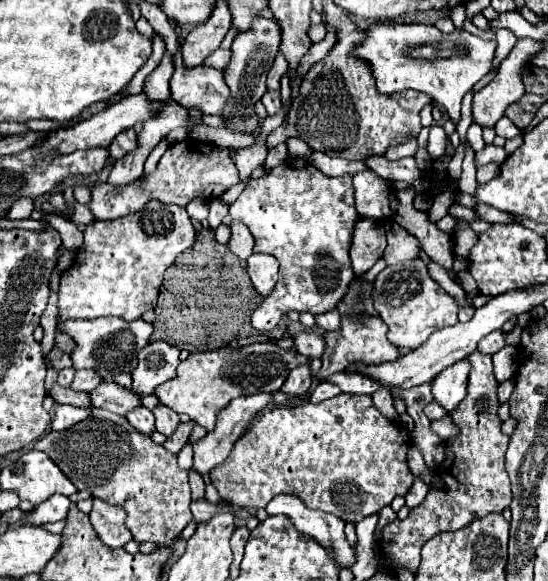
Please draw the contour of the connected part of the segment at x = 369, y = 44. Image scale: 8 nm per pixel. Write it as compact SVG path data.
M371 24L351 54L371 66L377 92L425 92L437 104L445 106L449 118L459 124L461 98L491 70L495 46L493 40L481 40L465 30L445 34L433 24Z

